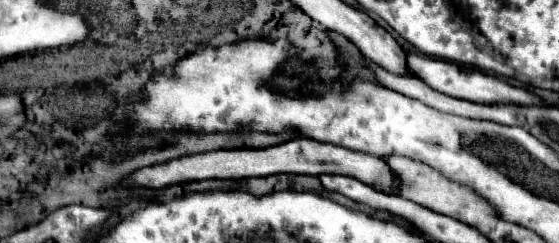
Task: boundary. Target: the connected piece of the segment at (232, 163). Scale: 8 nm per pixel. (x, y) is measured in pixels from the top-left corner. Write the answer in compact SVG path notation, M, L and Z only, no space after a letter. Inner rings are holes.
M294 138L288 142L282 142L272 148L264 150L220 150L220 152L206 152L206 154L196 154L196 156L184 156L178 160L172 160L168 164L152 166L152 168L142 168L128 176L126 184L134 186L148 186L148 188L164 188L176 182L190 182L190 180L204 180L204 178L248 178L248 176L270 176L270 174L280 174L280 172L292 172L292 174L344 174L352 176L368 186L376 186L380 190L390 190L396 186L396 178L388 170L386 162L362 154L362 152L352 152L342 146L334 144L324 144L308 138Z

